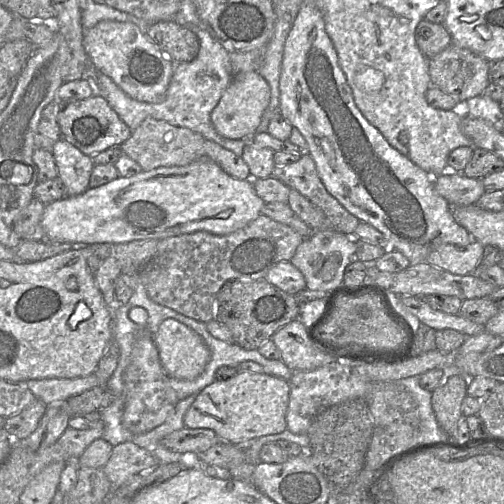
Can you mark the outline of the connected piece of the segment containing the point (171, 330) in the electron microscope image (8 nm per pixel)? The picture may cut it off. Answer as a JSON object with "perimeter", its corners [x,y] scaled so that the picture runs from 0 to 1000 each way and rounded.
{"perimeter":[[[343,631],[319,641],[306,679],[333,748],[383,754],[405,738],[419,712],[419,698],[401,669]]]}

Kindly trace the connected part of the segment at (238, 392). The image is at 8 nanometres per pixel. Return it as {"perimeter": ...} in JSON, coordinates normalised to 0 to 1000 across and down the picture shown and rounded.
{"perimeter":[[[472,736],[448,754],[427,754],[407,768],[365,825],[371,849],[423,853],[442,877],[492,881],[506,869],[558,859],[569,851],[575,758],[528,740]]]}

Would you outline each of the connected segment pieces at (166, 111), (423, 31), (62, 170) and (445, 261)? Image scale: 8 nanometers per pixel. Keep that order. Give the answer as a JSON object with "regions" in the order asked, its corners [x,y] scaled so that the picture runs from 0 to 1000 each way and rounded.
{"regions":[[[[349,26],[339,42],[383,62],[395,77],[397,95],[391,113],[379,123],[345,127],[347,133],[337,167],[319,202],[292,204],[268,198],[228,167],[218,153],[179,133],[175,137],[175,155],[188,175],[188,187],[202,190],[216,204],[220,214],[258,254],[260,264],[290,236],[325,238],[345,250],[367,252],[397,264],[409,276],[478,312],[490,286],[490,274],[446,274],[431,264],[419,242],[419,222],[435,204],[444,181],[460,159],[456,103],[417,63],[373,46],[357,28]]],[[[837,38],[823,60],[825,85],[849,115],[879,101],[897,85],[897,75],[881,48]]],[[[125,272],[107,286],[101,300],[115,335],[115,353],[129,371],[129,387],[167,383],[177,373],[187,331],[183,312],[165,306]]],[[[946,476],[925,488],[879,484],[851,502],[845,522],[897,544],[937,544],[956,512],[960,492]]]]}

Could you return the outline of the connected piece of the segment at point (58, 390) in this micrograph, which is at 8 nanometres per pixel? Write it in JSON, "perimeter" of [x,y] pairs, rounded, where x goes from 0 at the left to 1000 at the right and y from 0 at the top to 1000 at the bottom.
{"perimeter":[[[187,740],[169,748],[155,750],[65,752],[34,762],[50,764],[73,790],[83,794],[95,806],[105,800],[115,800],[133,794],[143,786],[161,782],[196,764],[192,748]]]}

